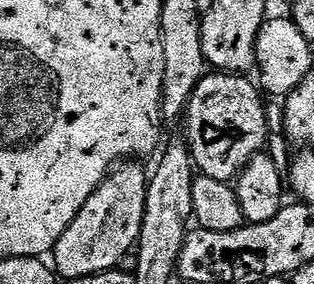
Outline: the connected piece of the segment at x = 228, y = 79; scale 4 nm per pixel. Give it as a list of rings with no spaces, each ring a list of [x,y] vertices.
[[[214,71],[206,74],[199,86],[195,86],[183,120],[189,123],[187,143],[200,175],[233,182],[249,165],[251,158],[262,155],[264,148],[261,147],[269,136],[269,116],[261,101],[262,89],[249,79],[245,74]]]

